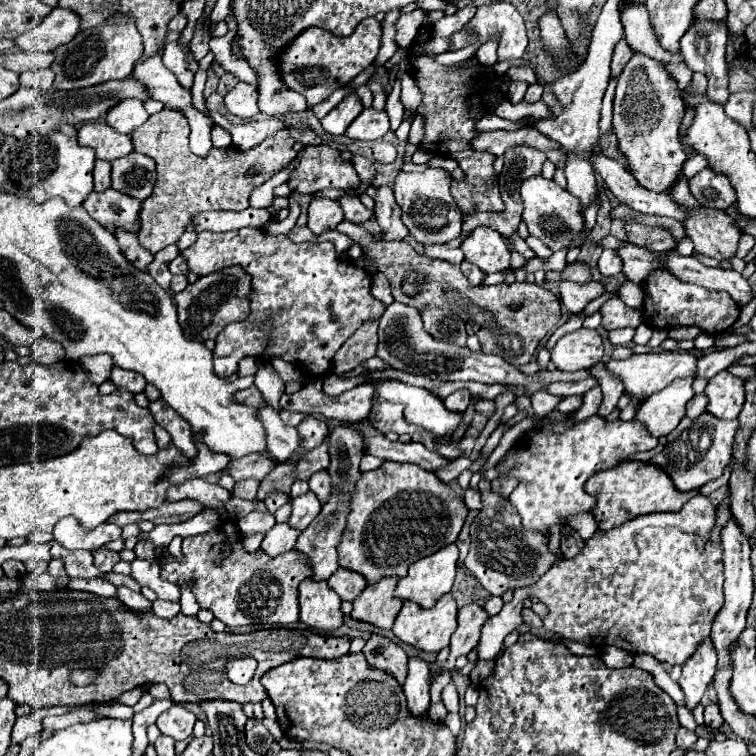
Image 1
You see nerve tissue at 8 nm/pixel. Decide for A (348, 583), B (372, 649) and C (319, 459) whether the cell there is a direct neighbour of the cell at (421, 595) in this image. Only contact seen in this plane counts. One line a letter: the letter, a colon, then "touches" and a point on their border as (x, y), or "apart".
A: apart
B: apart
C: apart

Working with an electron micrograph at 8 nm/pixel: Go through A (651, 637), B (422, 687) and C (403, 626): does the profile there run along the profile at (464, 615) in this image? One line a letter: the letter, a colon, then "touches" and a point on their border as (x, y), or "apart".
A: touches (480, 633)
B: touches (429, 673)
C: touches (456, 626)

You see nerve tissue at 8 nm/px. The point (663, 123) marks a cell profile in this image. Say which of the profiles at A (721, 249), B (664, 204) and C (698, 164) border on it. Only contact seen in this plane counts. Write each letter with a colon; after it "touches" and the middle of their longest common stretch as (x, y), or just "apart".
A: touches (673, 184)
B: touches (642, 185)
C: touches (682, 166)

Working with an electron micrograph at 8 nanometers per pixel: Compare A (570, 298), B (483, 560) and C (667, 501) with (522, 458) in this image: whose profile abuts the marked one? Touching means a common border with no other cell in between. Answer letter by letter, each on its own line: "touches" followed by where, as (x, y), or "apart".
A: apart
B: touches (521, 518)
C: touches (592, 475)

